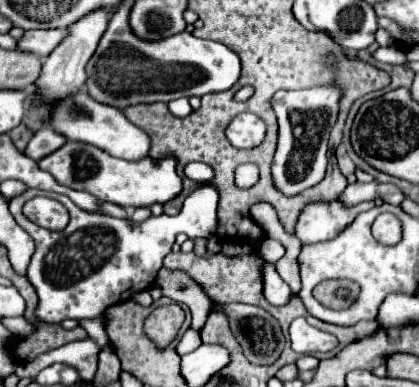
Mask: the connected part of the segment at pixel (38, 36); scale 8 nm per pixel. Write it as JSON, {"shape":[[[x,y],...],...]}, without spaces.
{"shape":[[[34,29],[34,31],[26,31],[24,37],[18,41],[18,49],[38,53],[38,55],[46,57],[48,53],[52,53],[60,45],[60,41],[66,39],[66,35],[68,35],[68,29]]]}

